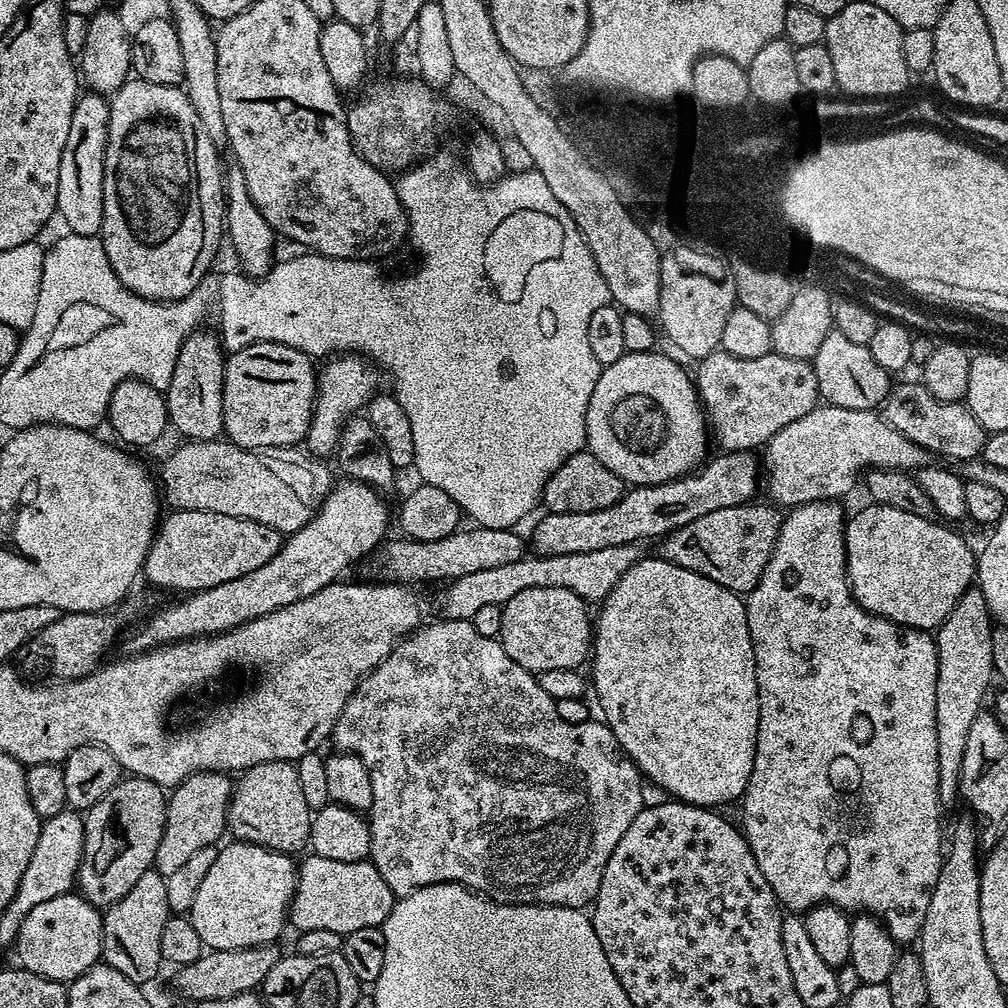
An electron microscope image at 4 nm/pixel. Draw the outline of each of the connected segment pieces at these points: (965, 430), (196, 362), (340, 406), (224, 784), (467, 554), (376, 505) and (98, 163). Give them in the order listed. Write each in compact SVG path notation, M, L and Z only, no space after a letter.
M923 383L900 384L897 388L895 385L883 405L882 415L898 434L906 434L910 442L918 442L918 446L937 457L949 456L953 462L959 462L977 459L983 453L986 433L967 403L942 402L929 394Z
M197 330L191 332L178 350L178 362L166 389L164 401L168 407L168 423L184 435L185 441L215 440L224 431L222 418L222 382L226 353L217 333Z
M336 354L325 359L323 364L316 377L316 405L306 437L307 451L320 458L327 457L327 452L332 454L337 451L342 425L377 395L379 388L376 387L382 377L381 369L359 354Z
M199 772L184 779L168 796L166 826L158 844L153 869L167 878L195 853L216 844L227 827L228 806L232 796L231 779L220 772Z
M465 527L437 540L389 539L378 552L380 572L384 575L381 577L388 582L409 586L424 584L427 580L451 582L466 574L475 574L478 570L494 570L494 566L518 562L526 555L526 540L519 536L519 531L510 528L468 527L472 528Z
M342 480L322 502L316 517L306 522L302 530L291 533L281 543L278 554L266 562L266 566L258 566L258 570L250 570L250 574L242 574L242 578L234 578L234 582L222 582L222 586L185 595L169 608L158 609L133 634L131 651L143 652L176 640L229 632L231 628L242 626L254 618L282 610L282 606L290 606L302 598L318 594L318 590L337 583L341 579L340 574L351 564L358 563L372 551L373 555L389 535L388 504L384 501L387 499L360 480Z
M84 94L79 97L74 106L74 114L70 118L70 135L66 137L66 150L62 150L62 162L58 166L58 202L56 210L59 219L64 219L65 229L83 236L99 236L102 226L102 182L104 181L104 163L106 162L106 146L108 145L108 123L110 122L109 101L100 94Z

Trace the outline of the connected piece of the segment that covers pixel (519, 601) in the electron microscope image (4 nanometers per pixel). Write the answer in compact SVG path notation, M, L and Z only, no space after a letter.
M535 588L534 590L522 590L522 594L514 594L514 598L510 598L510 602L506 602L502 606L502 630L500 631L500 635L498 637L500 645L503 646L503 648L506 650L506 654L510 654L510 658L514 658L514 662L518 662L518 666L522 666L525 668L527 672L533 673L533 674L539 674L541 672L545 672L546 670L566 670L567 668L574 668L579 669L581 667L580 663L587 661L590 656L590 649L592 647L592 642L594 639L594 628L593 625L590 623L590 616L588 620L588 608L589 605L586 603L586 601L583 600L578 594L574 594L570 590L562 590L561 588Z

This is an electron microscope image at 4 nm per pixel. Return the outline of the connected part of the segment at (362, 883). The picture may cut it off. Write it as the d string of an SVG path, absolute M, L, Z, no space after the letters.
M315 854L298 864L296 887L290 905L290 924L296 930L334 930L341 938L354 930L378 928L390 914L394 897L382 874L368 860L334 862Z

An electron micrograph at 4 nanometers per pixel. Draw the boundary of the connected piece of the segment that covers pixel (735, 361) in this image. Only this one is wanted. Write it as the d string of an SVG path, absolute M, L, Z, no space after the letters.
M717 350L694 368L694 383L704 405L713 437L720 439L724 452L752 452L763 449L790 422L810 414L822 400L818 378L811 363L784 357L772 351L762 358L738 358Z

